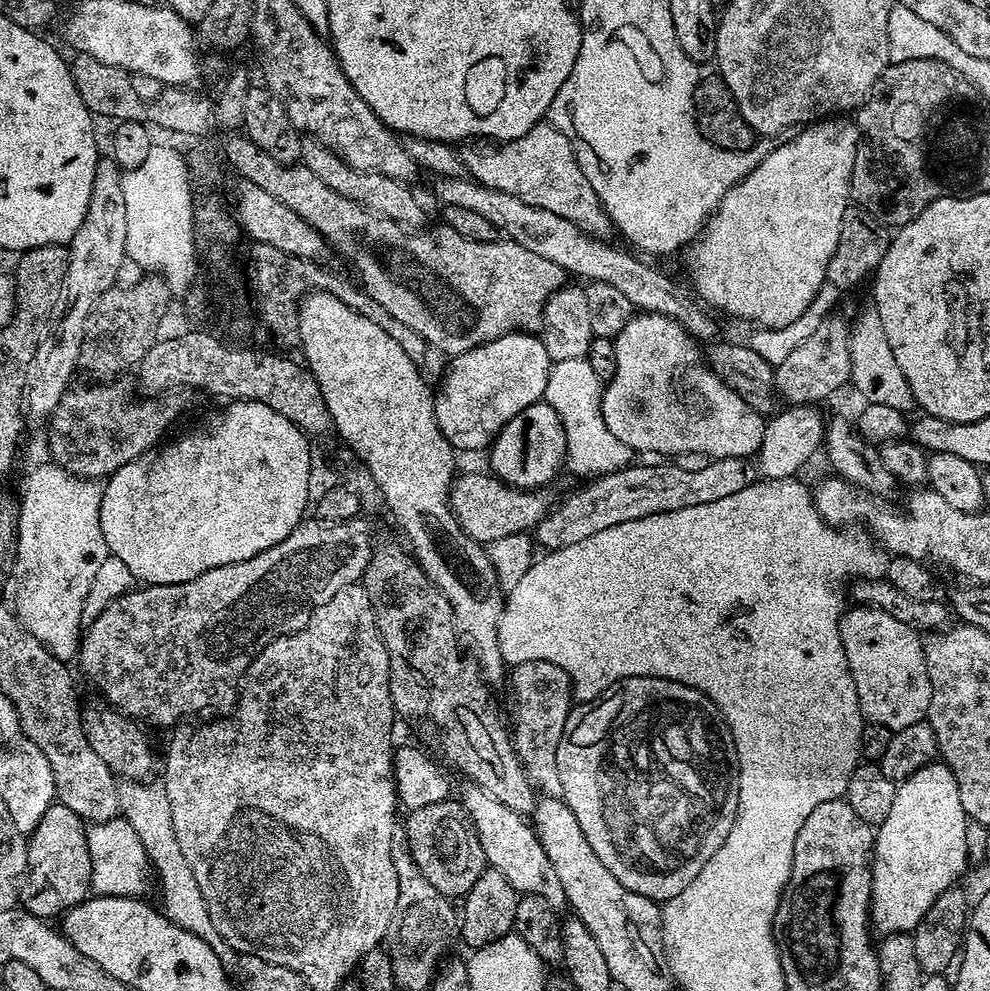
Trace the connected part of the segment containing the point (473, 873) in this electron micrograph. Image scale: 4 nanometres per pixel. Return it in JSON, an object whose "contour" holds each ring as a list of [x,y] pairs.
{"contour":[[[449,798],[442,802],[434,802],[434,806],[422,806],[422,810],[408,812],[406,816],[408,821],[403,821],[402,827],[410,854],[418,870],[422,870],[422,878],[426,878],[426,882],[430,882],[430,886],[434,886],[434,890],[438,890],[443,896],[463,898],[486,869],[486,861],[472,823],[465,816],[463,807],[457,801],[455,804],[454,800]]]}

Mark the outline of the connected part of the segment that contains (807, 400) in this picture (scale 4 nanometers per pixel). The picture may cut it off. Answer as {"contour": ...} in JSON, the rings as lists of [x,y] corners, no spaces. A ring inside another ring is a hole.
{"contour":[[[829,314],[796,349],[789,354],[781,364],[774,368],[774,392],[792,406],[816,406],[827,396],[832,396],[843,384],[847,385],[852,379],[850,366],[850,334],[849,321],[844,321],[837,314]]]}

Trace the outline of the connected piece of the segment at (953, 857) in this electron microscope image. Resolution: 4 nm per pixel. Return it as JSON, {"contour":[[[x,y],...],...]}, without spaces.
{"contour":[[[933,762],[922,770],[910,774],[910,778],[899,781],[896,797],[890,805],[890,814],[874,832],[874,851],[870,857],[872,865],[872,907],[870,924],[880,931],[881,937],[892,932],[911,933],[922,922],[926,910],[934,906],[938,894],[953,887],[956,880],[968,868],[968,815],[962,810],[962,798],[958,798],[958,782],[948,765]]]}

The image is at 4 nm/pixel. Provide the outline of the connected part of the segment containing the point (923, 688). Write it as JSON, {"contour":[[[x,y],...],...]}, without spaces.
{"contour":[[[852,606],[840,618],[840,637],[842,650],[846,650],[846,662],[850,666],[850,674],[854,678],[854,690],[858,694],[860,713],[867,723],[886,726],[894,733],[906,726],[921,723],[927,717],[932,687],[930,678],[926,674],[924,646],[917,629],[898,622],[894,614],[886,614],[886,610],[881,608]]]}

